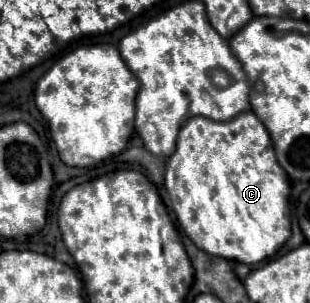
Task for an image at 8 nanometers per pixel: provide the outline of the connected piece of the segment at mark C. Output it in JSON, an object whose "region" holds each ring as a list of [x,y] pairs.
{"region":[[[241,112],[233,120],[215,122],[205,116],[189,118],[177,138],[177,148],[167,160],[165,188],[173,202],[175,216],[193,244],[213,256],[257,264],[271,258],[291,236],[289,232],[290,182],[281,170],[269,132],[253,112]]]}

